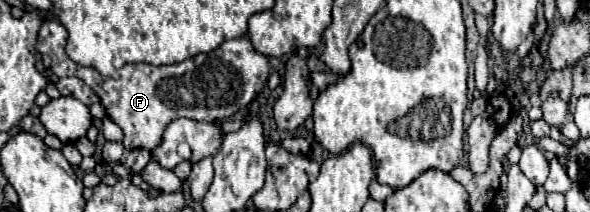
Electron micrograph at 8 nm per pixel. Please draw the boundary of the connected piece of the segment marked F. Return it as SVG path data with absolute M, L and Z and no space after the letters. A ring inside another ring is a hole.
M45 20L41 30L39 30L37 50L41 54L51 56L51 70L57 78L77 76L99 96L107 116L123 130L123 146L127 150L133 150L133 148L153 150L161 142L161 134L163 134L165 126L169 122L177 120L177 118L191 118L191 120L197 120L197 122L223 122L223 120L227 120L239 108L245 108L261 92L261 88L263 88L263 84L267 82L267 76L269 76L269 60L253 48L253 44L247 36L225 40L217 50L213 50L209 54L199 54L195 58L189 58L185 62L171 64L171 66L127 64L127 66L123 66L123 72L121 72L119 78L101 76L93 68L79 66L77 62L73 62L65 54L65 46L67 46L67 30L63 28L63 24L57 22L57 20Z

